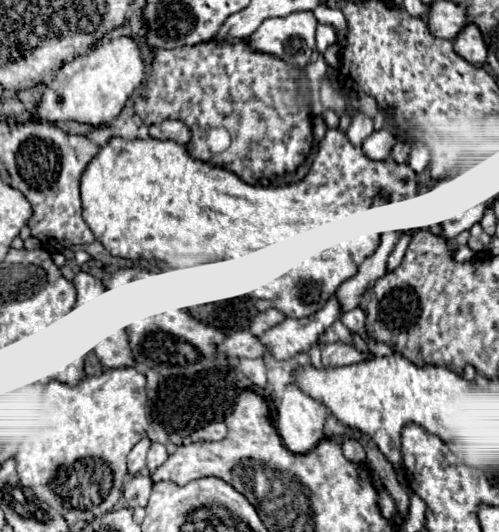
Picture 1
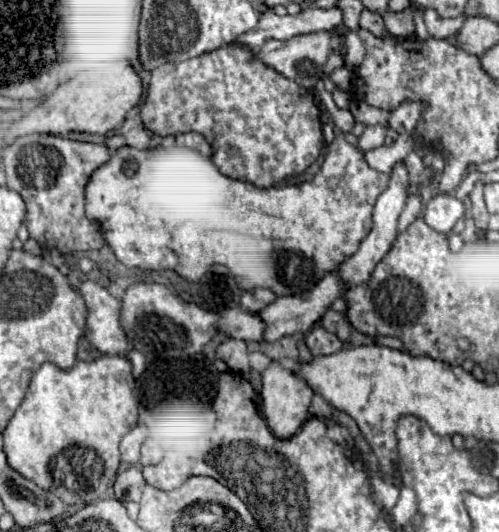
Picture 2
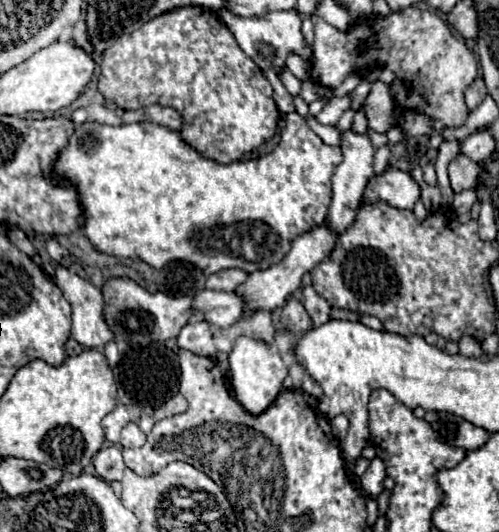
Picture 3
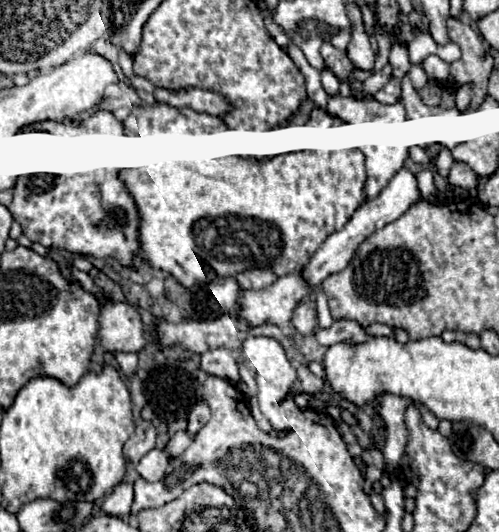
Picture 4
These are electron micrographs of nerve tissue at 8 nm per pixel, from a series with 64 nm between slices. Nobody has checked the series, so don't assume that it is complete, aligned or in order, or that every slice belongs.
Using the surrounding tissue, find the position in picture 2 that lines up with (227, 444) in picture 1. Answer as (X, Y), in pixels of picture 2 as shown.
(217, 437)

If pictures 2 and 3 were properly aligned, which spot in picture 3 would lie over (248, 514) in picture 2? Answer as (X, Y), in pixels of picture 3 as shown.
(223, 497)

